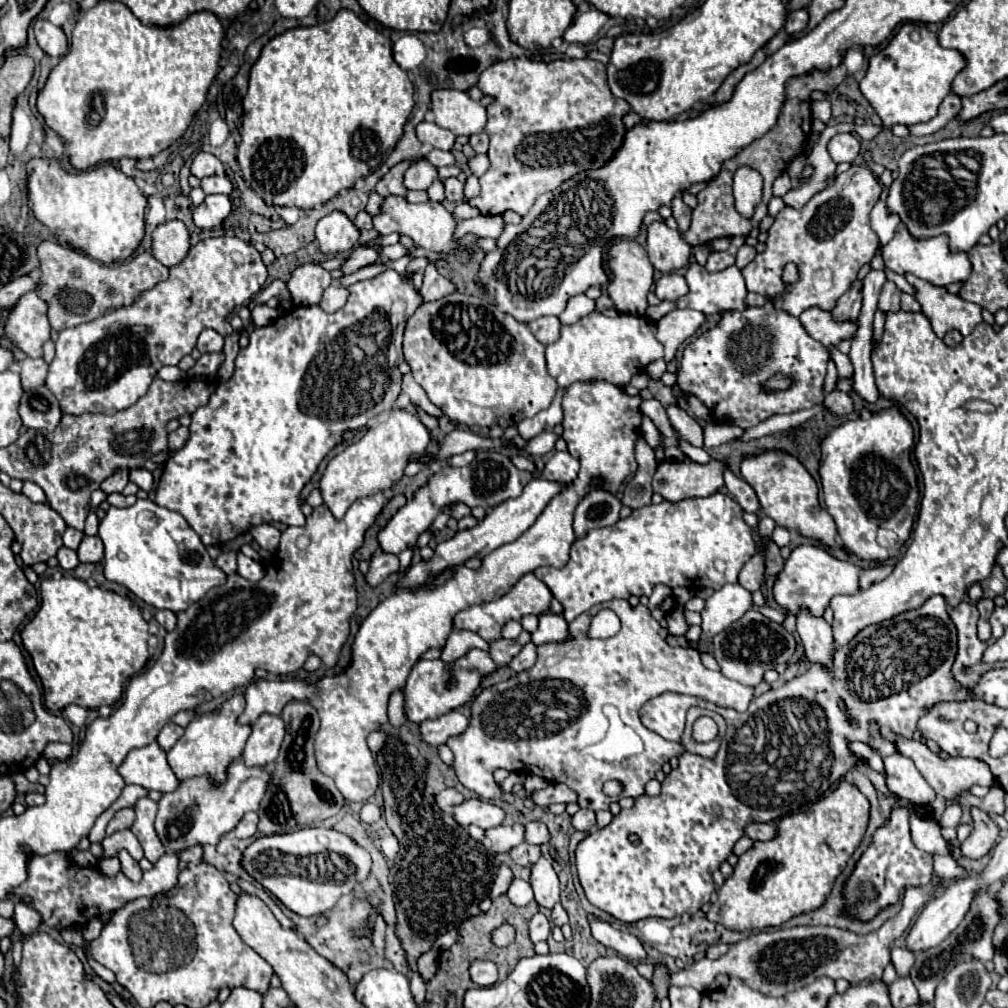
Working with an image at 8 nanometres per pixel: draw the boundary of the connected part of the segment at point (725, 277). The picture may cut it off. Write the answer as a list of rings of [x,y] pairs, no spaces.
[[[694,261],[690,263],[684,277],[690,291],[676,301],[680,309],[699,309],[705,315],[746,309],[748,291],[736,265],[718,273],[708,273]]]

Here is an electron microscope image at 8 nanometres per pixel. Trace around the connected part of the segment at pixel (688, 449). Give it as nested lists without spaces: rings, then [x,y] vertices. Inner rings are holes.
[[[680,441],[680,443],[678,443],[678,447],[682,449],[682,453],[684,453],[686,457],[690,457],[690,459],[692,459],[692,461],[696,461],[696,463],[702,463],[702,465],[704,465],[704,463],[710,463],[710,459],[712,459],[704,449],[692,447],[692,445],[688,445],[686,441]]]

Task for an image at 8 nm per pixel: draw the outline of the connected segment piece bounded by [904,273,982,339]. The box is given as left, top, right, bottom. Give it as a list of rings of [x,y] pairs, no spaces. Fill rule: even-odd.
[[[904,273],[906,281],[914,285],[916,289],[916,299],[922,305],[922,313],[930,319],[934,333],[942,339],[946,331],[958,329],[964,337],[974,331],[978,323],[982,323],[980,307],[976,303],[962,301],[958,295],[946,293],[942,287],[934,287],[912,273]]]

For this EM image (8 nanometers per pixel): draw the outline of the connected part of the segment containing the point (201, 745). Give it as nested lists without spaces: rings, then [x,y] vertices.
[[[234,693],[214,711],[206,711],[188,723],[184,735],[168,751],[168,763],[180,781],[198,777],[198,775],[210,775],[214,783],[222,783],[226,779],[228,765],[242,755],[246,739],[250,737],[250,731],[252,731],[250,725],[238,723],[242,709],[244,709],[244,695]]]

